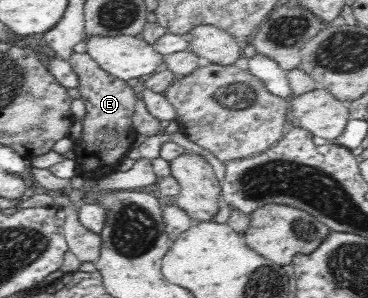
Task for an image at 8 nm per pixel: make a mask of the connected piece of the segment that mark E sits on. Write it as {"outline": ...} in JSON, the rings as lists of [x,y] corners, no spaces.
{"outline":[[[73,52],[68,61],[72,65],[74,73],[78,75],[78,90],[86,105],[86,116],[84,116],[84,120],[81,121],[81,137],[78,141],[74,142],[75,160],[78,166],[77,174],[84,177],[84,185],[87,183],[87,180],[101,179],[105,176],[108,176],[111,180],[112,174],[116,172],[117,166],[121,160],[126,158],[126,154],[129,152],[130,148],[132,148],[137,136],[137,132],[132,124],[132,115],[134,114],[137,101],[136,94],[127,81],[112,77],[111,74],[102,70],[100,66],[98,66],[98,63],[86,52]]]}

